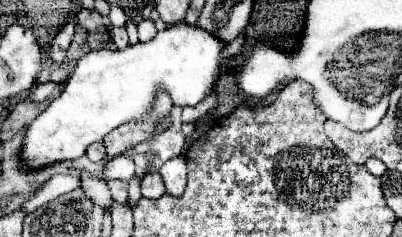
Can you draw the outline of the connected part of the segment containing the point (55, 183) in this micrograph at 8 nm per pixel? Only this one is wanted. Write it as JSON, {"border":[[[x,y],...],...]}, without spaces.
{"border":[[[53,175],[33,197],[29,197],[23,205],[21,205],[21,211],[23,213],[33,213],[35,209],[39,209],[41,205],[49,203],[51,199],[63,195],[65,191],[73,191],[79,187],[79,179],[73,177],[73,175]]]}

